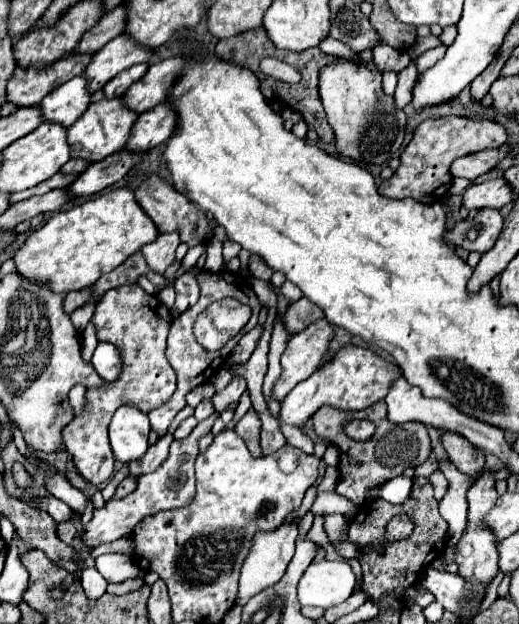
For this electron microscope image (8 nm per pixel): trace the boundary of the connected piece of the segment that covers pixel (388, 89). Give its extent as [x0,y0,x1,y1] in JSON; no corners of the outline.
[382,71,397,95]

